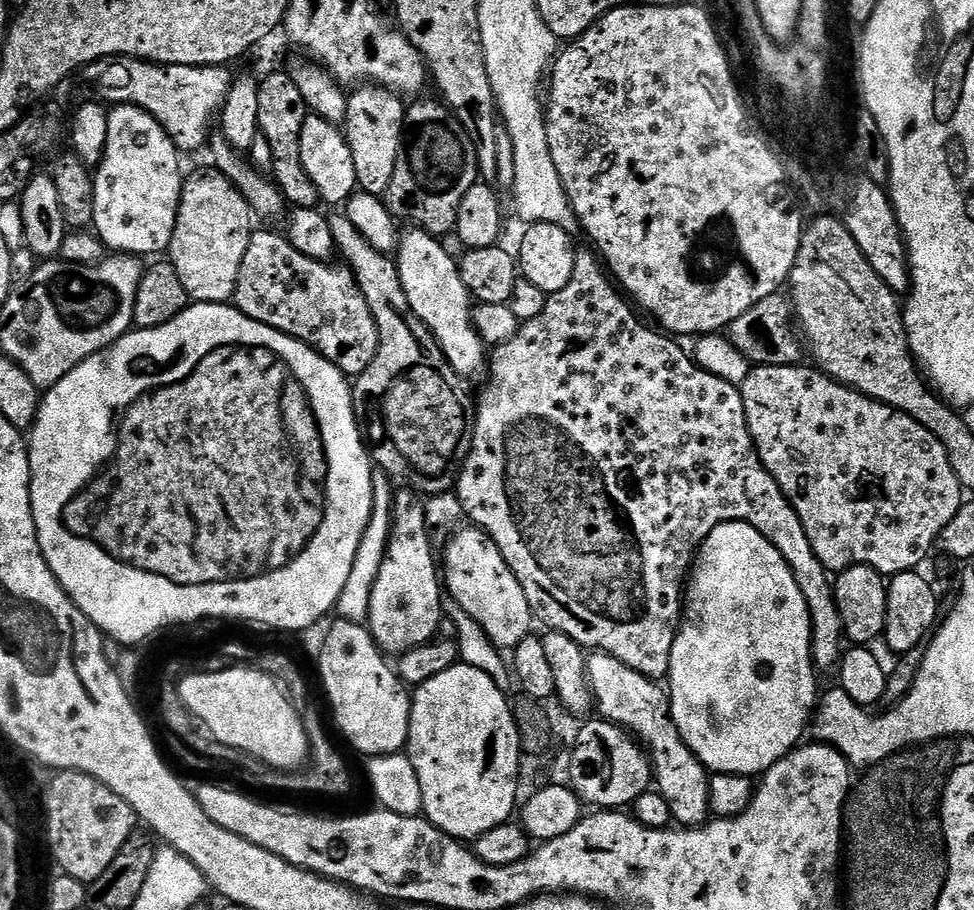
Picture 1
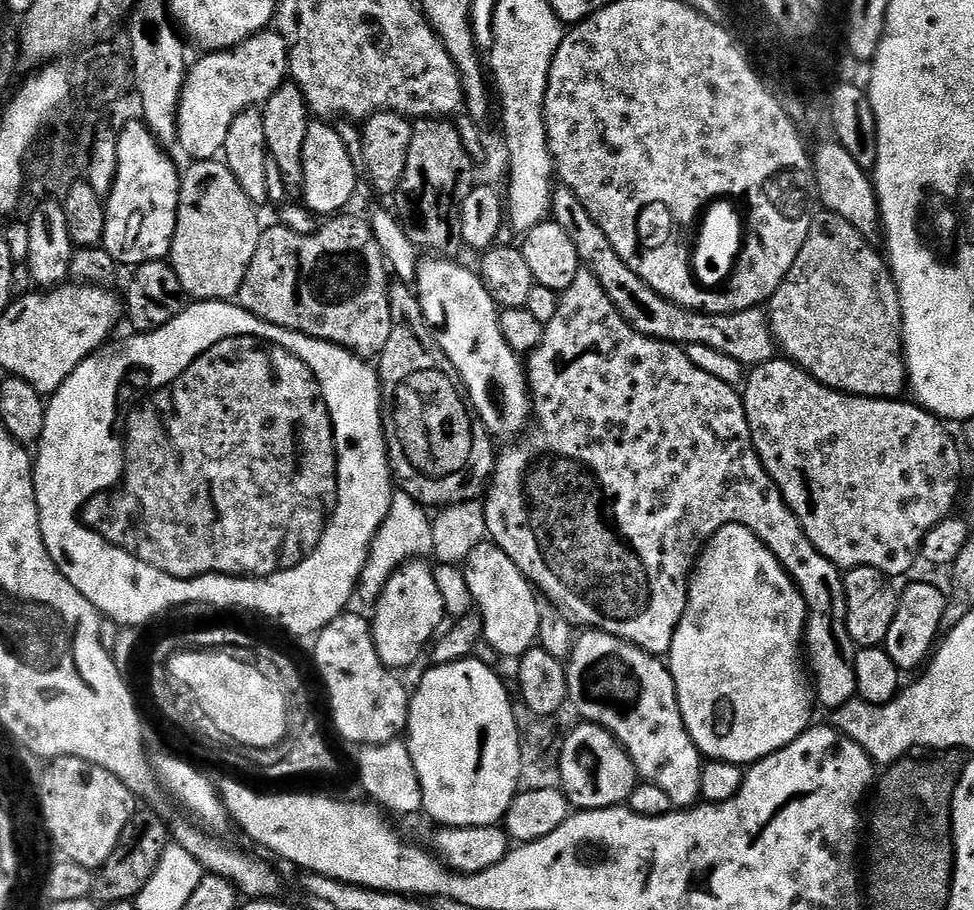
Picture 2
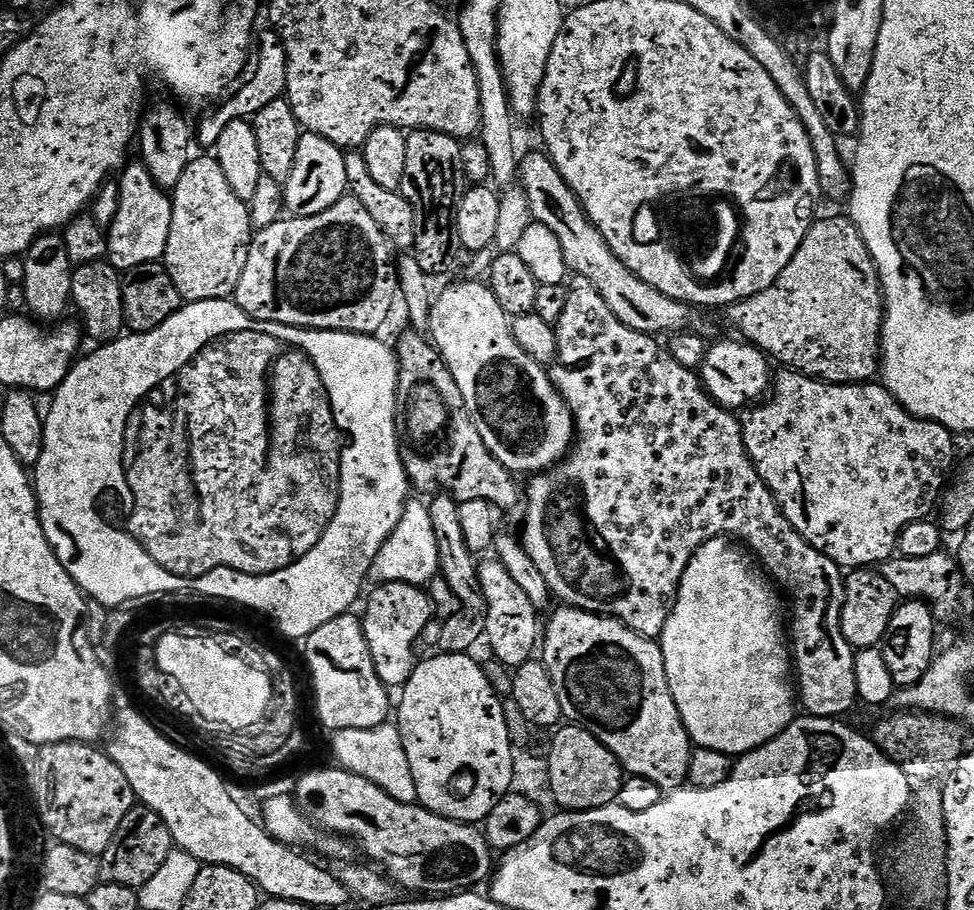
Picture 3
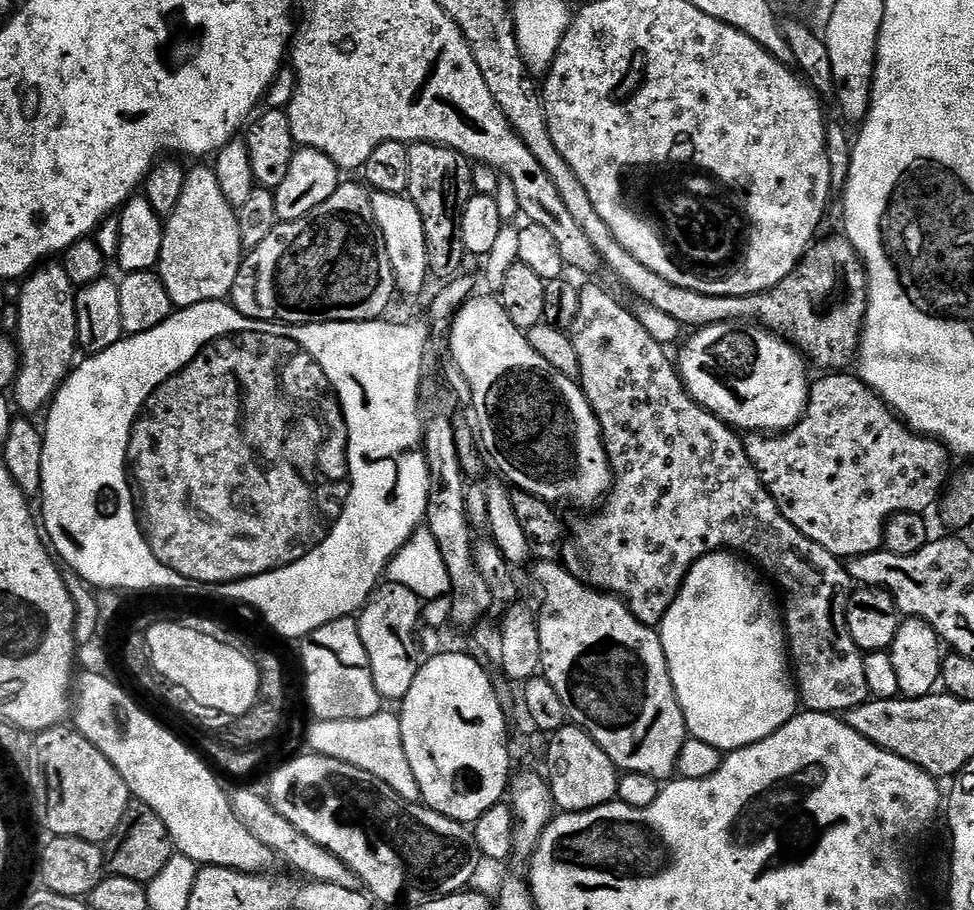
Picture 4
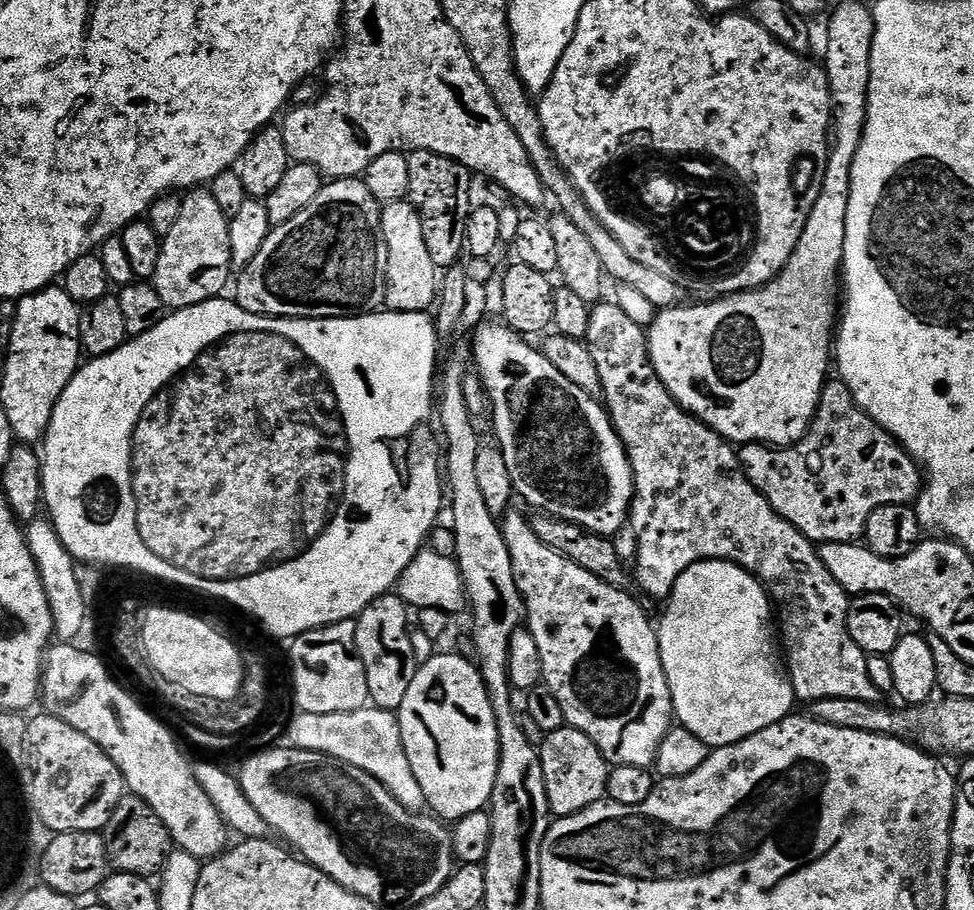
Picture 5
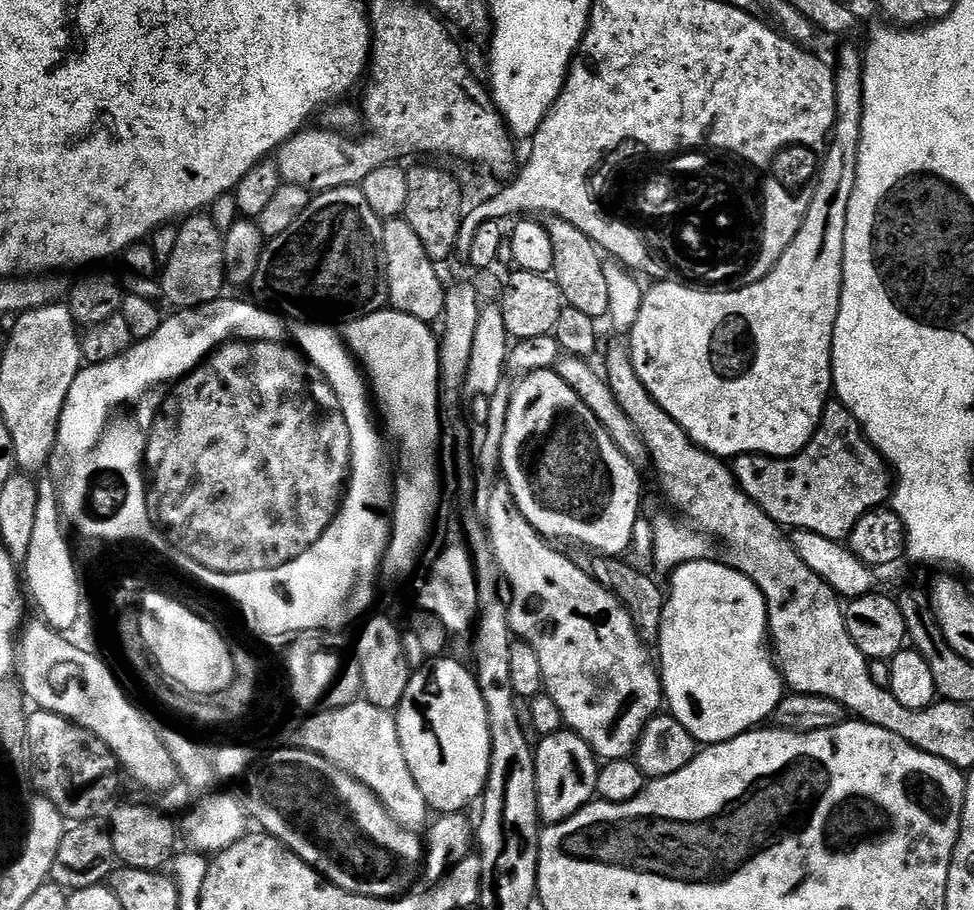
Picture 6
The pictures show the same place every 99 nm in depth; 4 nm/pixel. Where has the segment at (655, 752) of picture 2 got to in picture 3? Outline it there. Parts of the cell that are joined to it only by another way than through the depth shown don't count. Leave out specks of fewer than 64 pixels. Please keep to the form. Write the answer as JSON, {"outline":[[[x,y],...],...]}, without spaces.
{"outline":[[[567,606],[557,609],[556,613],[553,611],[547,617],[548,624],[546,620],[542,632],[542,663],[550,670],[550,678],[554,678],[554,690],[558,690],[564,720],[575,722],[594,734],[598,742],[605,744],[616,755],[625,773],[650,778],[650,782],[658,782],[665,793],[685,787],[694,745],[678,714],[674,694],[670,694],[666,662],[659,643],[651,636],[630,630],[622,621],[611,616],[600,616],[596,612],[584,612],[580,608]]]}

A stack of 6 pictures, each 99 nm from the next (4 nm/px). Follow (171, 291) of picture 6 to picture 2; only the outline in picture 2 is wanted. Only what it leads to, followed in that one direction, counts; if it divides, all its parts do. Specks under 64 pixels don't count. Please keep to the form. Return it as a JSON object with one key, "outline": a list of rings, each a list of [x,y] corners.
{"outline":[[[223,159],[198,160],[189,165],[188,169],[183,169],[180,177],[176,229],[172,239],[170,263],[174,274],[178,276],[178,282],[182,282],[185,293],[193,301],[231,301],[239,297],[246,270],[260,241],[262,223],[260,224],[259,218],[256,217],[257,209],[252,200],[246,198],[246,192],[242,190],[242,186],[238,186],[238,180],[234,178],[234,174]]]}

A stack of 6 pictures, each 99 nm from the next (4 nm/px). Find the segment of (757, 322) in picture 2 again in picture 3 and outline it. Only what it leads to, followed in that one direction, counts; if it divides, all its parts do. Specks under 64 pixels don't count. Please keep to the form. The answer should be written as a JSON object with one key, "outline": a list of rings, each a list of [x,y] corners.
{"outline":[[[543,151],[532,152],[525,160],[523,157],[518,168],[518,180],[528,199],[533,221],[547,226],[558,237],[569,273],[573,277],[586,278],[586,282],[590,282],[590,286],[602,294],[606,306],[614,310],[614,318],[618,318],[618,322],[635,332],[644,332],[647,336],[659,337],[660,332],[679,334],[691,331],[705,338],[717,335],[715,326],[704,317],[707,315],[701,309],[670,298],[662,294],[662,290],[654,290],[654,286],[642,282],[638,274],[631,272],[617,258],[614,250],[610,250],[606,238],[602,238],[602,234],[592,225],[580,200],[570,190],[570,186],[566,186],[562,174],[558,174],[554,162],[547,154]]]}

